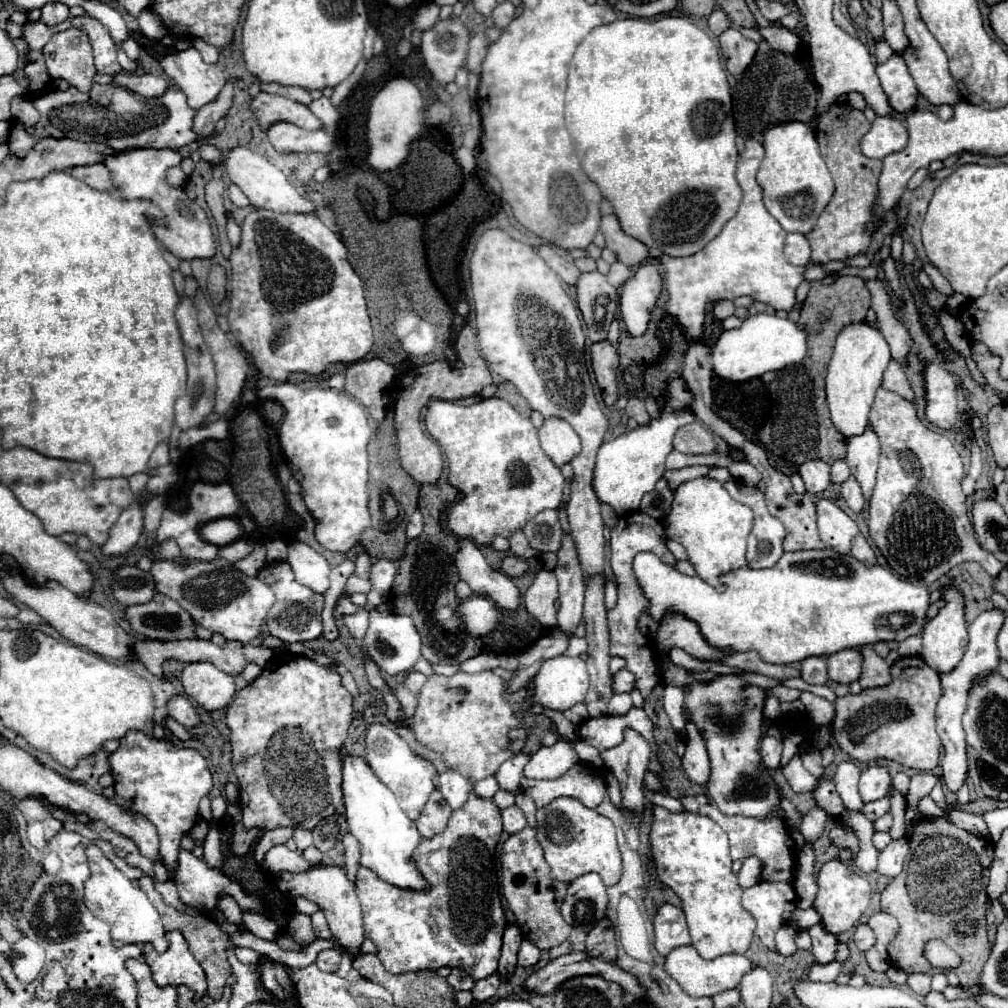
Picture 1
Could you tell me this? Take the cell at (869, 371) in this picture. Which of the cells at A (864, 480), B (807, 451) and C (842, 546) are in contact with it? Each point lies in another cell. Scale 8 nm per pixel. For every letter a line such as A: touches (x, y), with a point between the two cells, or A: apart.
A: touches (858, 434)
B: touches (826, 375)
C: apart

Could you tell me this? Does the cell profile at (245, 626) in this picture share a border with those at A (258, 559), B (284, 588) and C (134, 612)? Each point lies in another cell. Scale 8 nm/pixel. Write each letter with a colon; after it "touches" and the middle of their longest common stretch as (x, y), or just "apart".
A: touches (244, 572)
B: touches (274, 596)
C: touches (180, 606)

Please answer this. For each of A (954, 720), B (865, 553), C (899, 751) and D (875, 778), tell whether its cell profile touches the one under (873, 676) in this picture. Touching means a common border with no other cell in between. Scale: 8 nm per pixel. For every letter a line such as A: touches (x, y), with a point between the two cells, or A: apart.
A: apart
B: apart
C: touches (882, 685)
D: apart

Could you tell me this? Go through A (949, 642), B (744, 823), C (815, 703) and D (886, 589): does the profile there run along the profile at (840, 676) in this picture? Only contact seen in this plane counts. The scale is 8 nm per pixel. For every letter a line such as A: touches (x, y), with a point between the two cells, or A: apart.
A: apart
B: apart
C: apart
D: touches (842, 649)

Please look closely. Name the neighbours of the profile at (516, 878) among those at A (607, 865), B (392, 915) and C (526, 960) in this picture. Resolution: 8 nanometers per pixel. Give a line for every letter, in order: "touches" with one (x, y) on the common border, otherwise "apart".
A: touches (546, 860)
B: touches (498, 876)
C: touches (532, 942)

